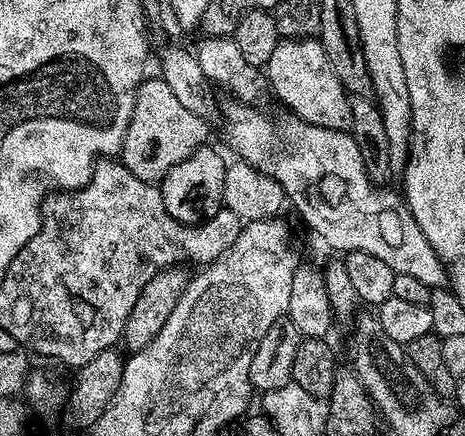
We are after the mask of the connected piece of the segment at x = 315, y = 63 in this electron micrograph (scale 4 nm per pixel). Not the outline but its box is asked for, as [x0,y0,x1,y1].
[264,38,352,132]

